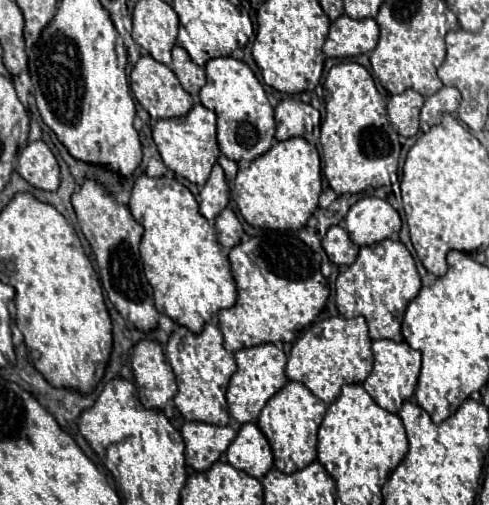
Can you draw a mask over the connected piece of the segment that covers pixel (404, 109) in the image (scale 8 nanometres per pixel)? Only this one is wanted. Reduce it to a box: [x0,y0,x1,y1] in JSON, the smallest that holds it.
[387,89,425,137]

